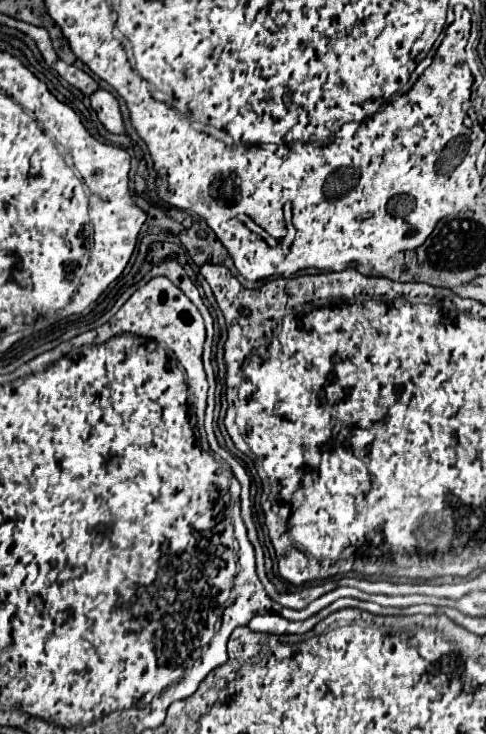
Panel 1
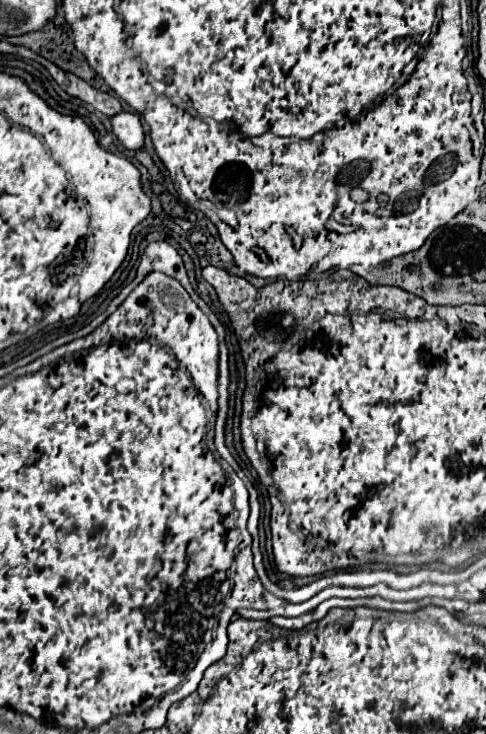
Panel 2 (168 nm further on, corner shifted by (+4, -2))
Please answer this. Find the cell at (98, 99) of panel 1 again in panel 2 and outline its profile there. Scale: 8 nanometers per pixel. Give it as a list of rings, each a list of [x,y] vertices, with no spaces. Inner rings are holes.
[[[119,112],[115,116],[111,116],[111,126],[113,126],[113,134],[117,136],[117,140],[129,148],[129,150],[139,150],[143,146],[143,128],[141,128],[141,120],[137,114],[131,112]]]

